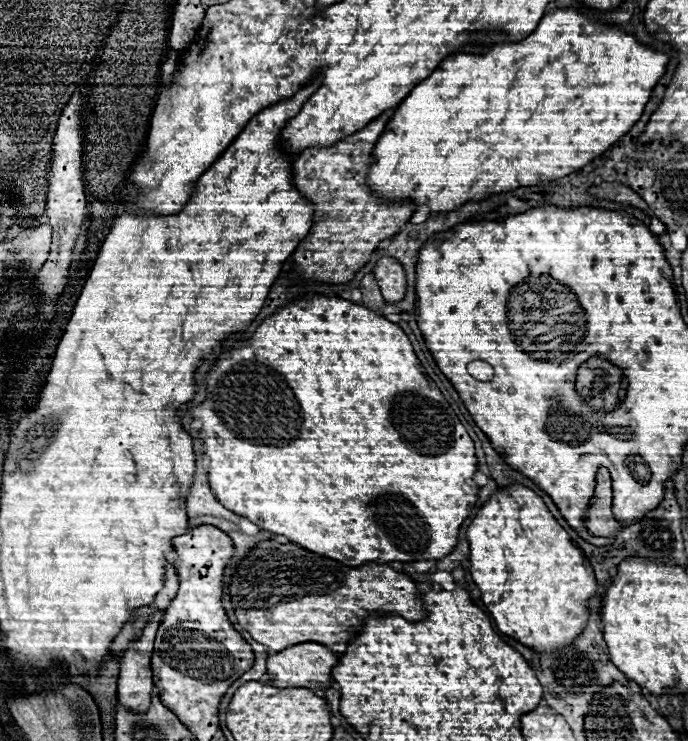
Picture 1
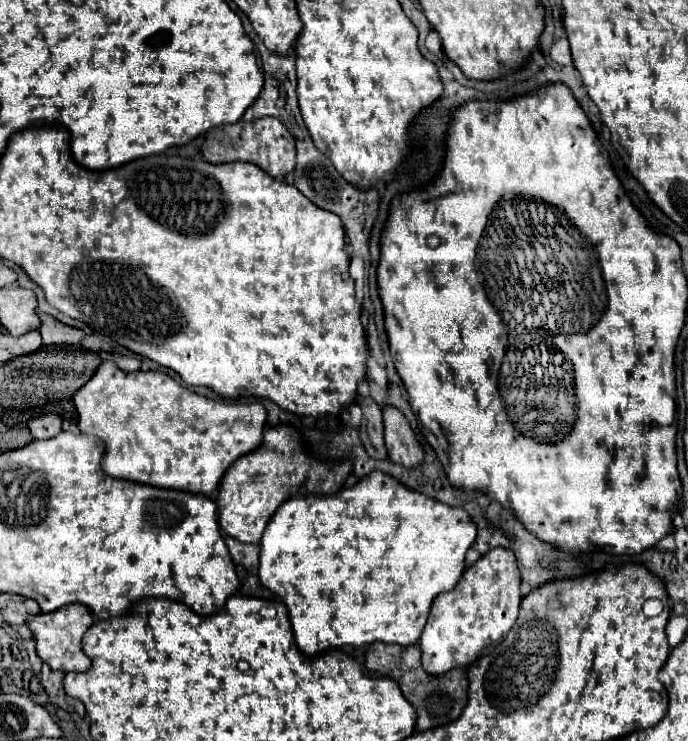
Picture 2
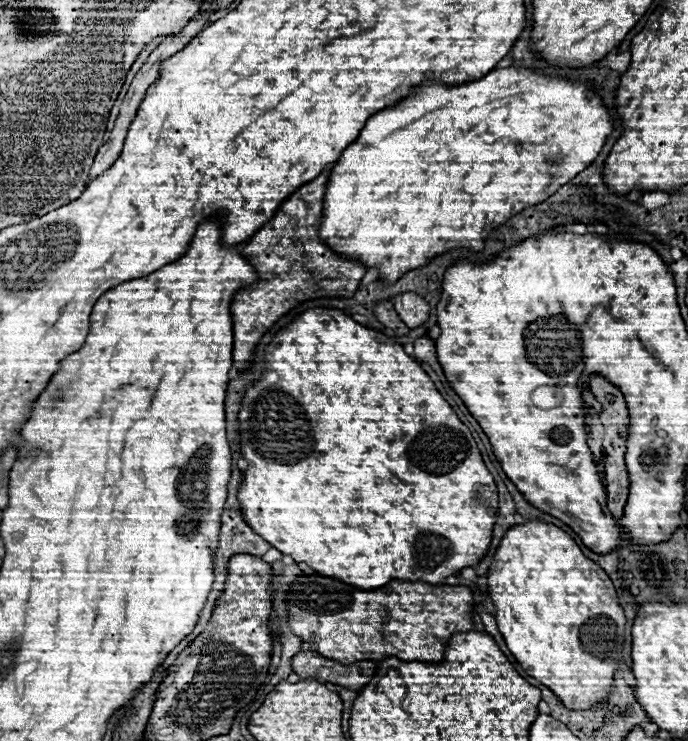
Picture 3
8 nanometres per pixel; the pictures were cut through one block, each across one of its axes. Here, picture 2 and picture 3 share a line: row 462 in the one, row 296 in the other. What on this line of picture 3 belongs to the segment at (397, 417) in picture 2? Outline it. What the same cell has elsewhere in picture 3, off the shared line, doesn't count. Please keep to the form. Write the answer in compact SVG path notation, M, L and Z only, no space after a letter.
M406 292L402 296L396 296L392 302L394 302L396 312L400 314L400 318L404 320L404 324L408 328L422 326L428 320L428 316L430 316L428 302L422 296L418 296L418 294Z

